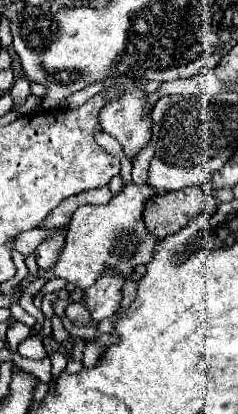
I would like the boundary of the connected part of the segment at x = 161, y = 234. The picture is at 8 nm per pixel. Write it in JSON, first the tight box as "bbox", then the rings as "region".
{"bbox":[143,187,217,239],"region":[[[185,187],[181,191],[153,195],[145,205],[143,219],[155,237],[165,239],[183,229],[191,219],[213,215],[217,205],[217,199],[205,195],[199,187]]]}

